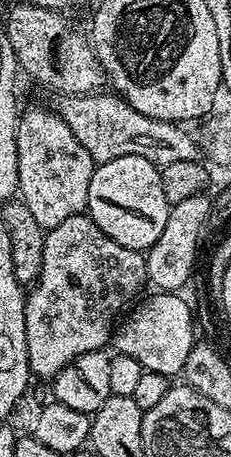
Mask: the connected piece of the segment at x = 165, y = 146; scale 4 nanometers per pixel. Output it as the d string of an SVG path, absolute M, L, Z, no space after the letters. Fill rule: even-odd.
M92 93L86 95L63 95L59 99L57 113L73 129L73 135L95 159L96 164L105 161L117 161L117 157L145 157L145 161L154 163L162 169L172 161L189 161L199 159L200 148L196 140L183 132L178 123L166 123L163 119L145 117L137 113L118 94L103 95Z

